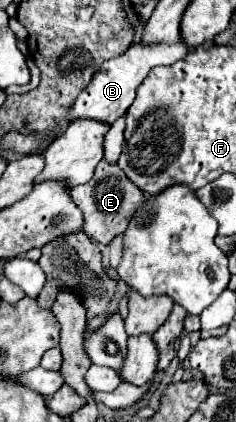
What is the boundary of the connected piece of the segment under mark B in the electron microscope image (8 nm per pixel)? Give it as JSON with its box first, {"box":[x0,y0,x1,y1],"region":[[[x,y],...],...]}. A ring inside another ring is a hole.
{"box":[70,40,190,124],"region":[[[144,40],[134,42],[122,56],[102,64],[102,68],[98,70],[98,76],[94,76],[94,80],[88,84],[88,88],[84,92],[80,92],[78,100],[74,102],[74,106],[70,110],[70,118],[72,120],[74,118],[94,118],[94,120],[102,120],[102,122],[112,124],[132,106],[136,88],[150,74],[152,68],[170,66],[176,60],[180,60],[182,56],[186,56],[188,52],[190,52],[190,46],[184,40],[180,40],[176,44],[164,44],[164,42],[146,44]]]}

